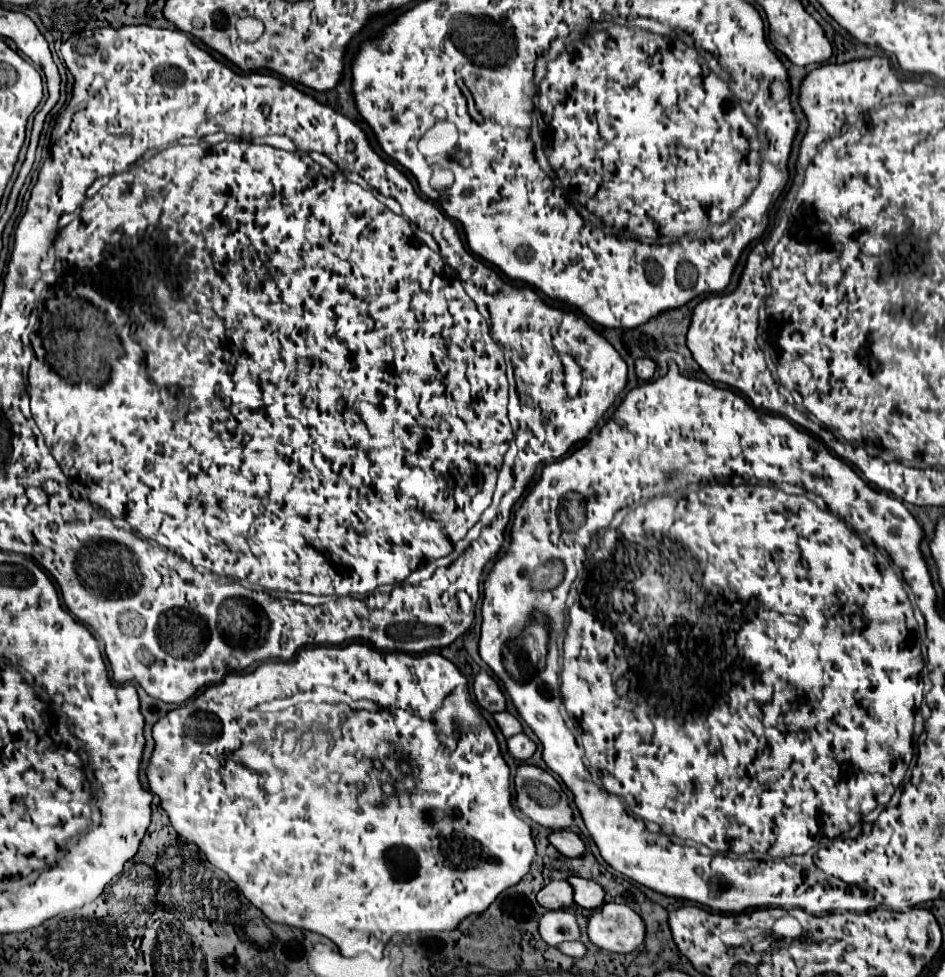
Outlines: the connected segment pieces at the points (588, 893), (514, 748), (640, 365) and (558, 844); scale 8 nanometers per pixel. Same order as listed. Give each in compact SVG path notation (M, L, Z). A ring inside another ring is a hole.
M576 875L566 877L566 881L570 883L570 887L574 887L574 903L578 907L584 909L596 909L602 905L604 901L604 889L600 885L596 885L590 879L582 879Z
M518 733L510 739L506 739L506 747L508 747L508 753L520 761L526 761L536 751L536 745L524 733Z
M644 357L644 359L636 359L634 367L636 367L636 377L638 377L638 379L642 379L642 381L650 381L652 375L654 375L656 363L654 363L652 359Z
M566 829L550 831L548 839L550 839L550 845L554 845L556 851L560 851L566 857L580 857L584 853L584 849L586 849L584 841L576 833L566 831Z

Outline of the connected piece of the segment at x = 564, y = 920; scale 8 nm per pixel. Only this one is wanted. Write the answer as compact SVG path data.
M564 909L546 911L538 921L538 933L548 945L558 945L562 941L580 939L580 929L576 917Z

